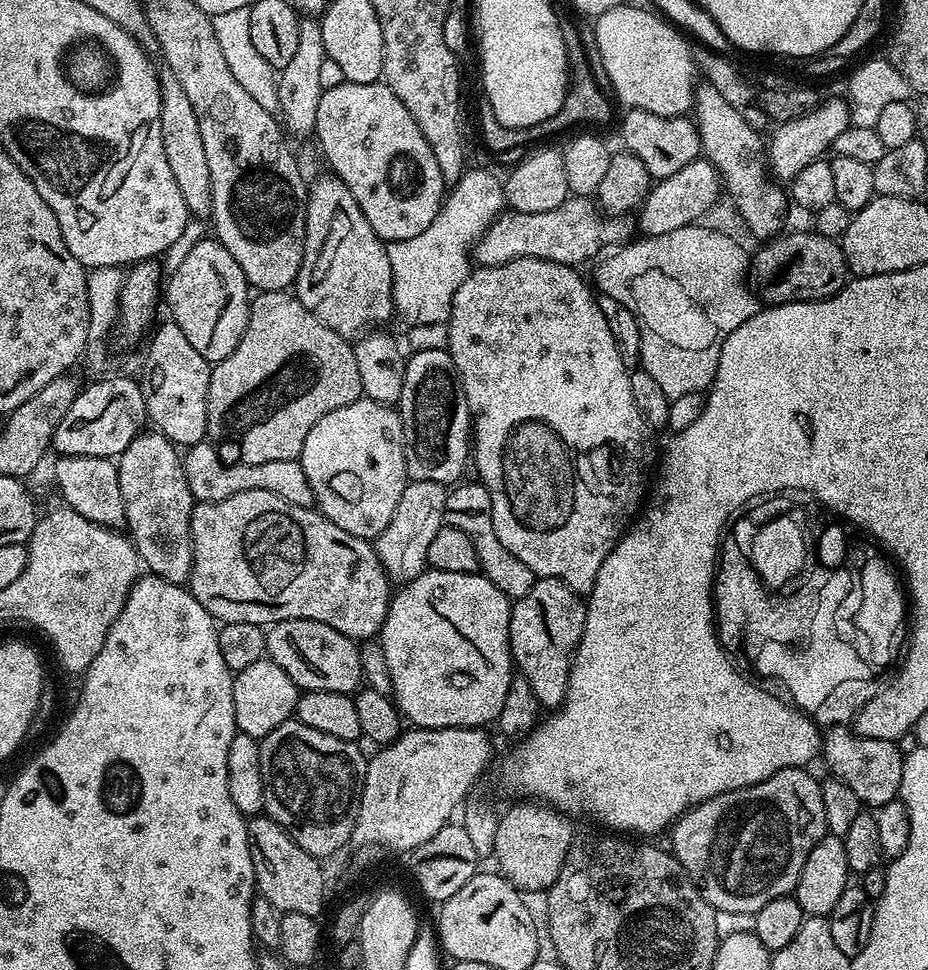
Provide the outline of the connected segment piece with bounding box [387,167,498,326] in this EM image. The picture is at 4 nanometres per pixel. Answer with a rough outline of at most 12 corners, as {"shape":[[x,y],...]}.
{"shape":[[469,167],[422,234],[387,245],[405,325],[445,323],[497,218],[498,176]]}

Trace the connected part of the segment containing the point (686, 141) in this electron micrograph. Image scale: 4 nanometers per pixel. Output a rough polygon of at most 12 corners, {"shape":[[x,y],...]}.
{"shape":[[629,108],[623,147],[653,181],[701,155],[688,116]]}

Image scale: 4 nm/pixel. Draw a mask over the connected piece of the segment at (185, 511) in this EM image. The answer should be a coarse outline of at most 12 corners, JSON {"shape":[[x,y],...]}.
{"shape":[[177,445],[118,457],[126,532],[166,582],[192,574],[194,501]]}

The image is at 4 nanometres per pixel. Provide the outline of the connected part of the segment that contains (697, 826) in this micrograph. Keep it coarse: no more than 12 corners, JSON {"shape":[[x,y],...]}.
{"shape":[[804,768],[696,804],[672,855],[717,913],[795,893],[828,835]]}

